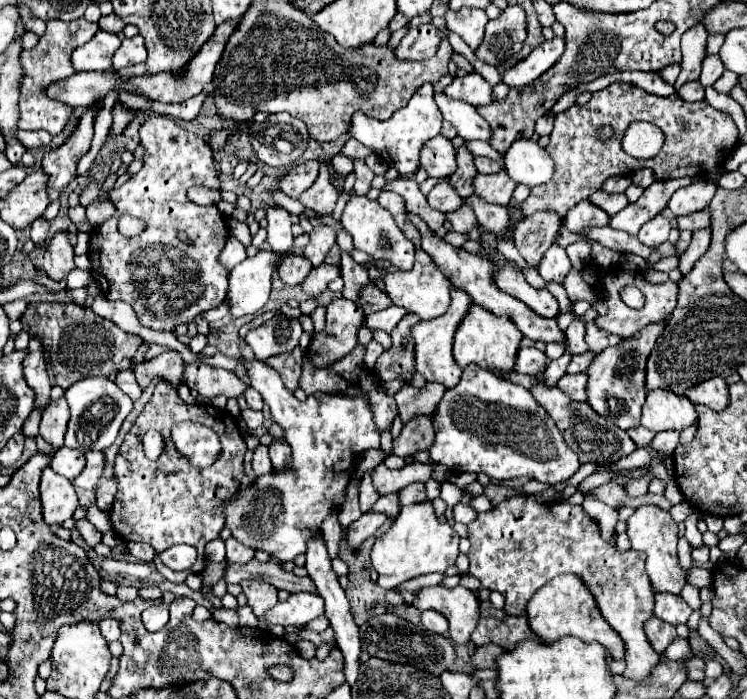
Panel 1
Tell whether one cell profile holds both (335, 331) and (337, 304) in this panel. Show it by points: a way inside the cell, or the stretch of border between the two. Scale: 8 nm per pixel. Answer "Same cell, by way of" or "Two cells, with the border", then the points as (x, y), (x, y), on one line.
Same cell, by way of (340, 318)

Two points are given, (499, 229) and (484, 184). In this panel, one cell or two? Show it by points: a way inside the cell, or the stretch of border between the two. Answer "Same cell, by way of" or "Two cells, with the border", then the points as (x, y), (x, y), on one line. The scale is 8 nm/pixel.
Two cells, with the border (475, 194), (478, 194), (480, 197), (482, 197), (482, 199), (484, 199), (484, 201), (487, 201), (488, 203), (503, 205), (504, 207), (510, 207)

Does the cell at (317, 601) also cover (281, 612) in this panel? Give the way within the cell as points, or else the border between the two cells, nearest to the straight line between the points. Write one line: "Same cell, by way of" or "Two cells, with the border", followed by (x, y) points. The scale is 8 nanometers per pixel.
Same cell, by way of (314, 607)

